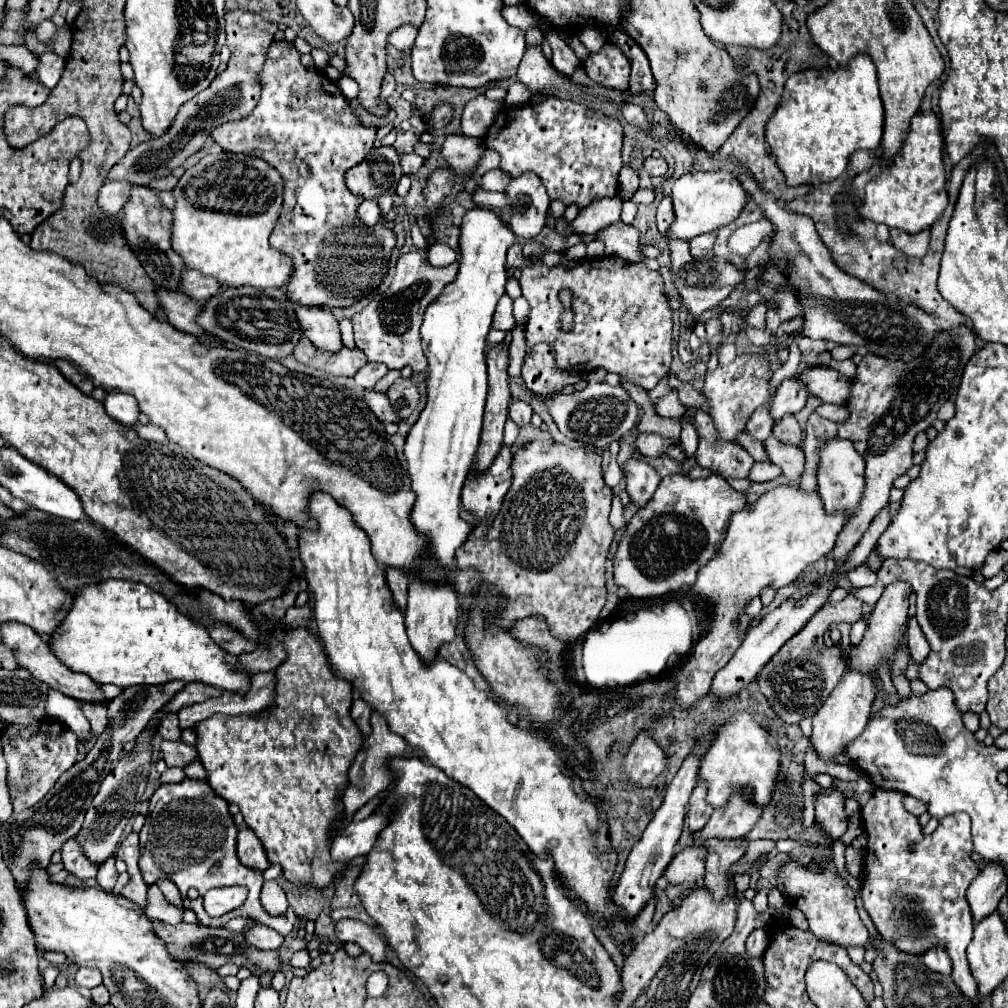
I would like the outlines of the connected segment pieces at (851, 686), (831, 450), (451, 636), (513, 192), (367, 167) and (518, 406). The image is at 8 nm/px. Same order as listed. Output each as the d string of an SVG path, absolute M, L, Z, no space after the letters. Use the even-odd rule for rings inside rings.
M848 670L842 676L842 680L836 684L828 700L824 702L824 706L814 714L814 728L812 728L810 742L824 762L832 762L832 756L842 754L844 744L854 740L866 728L876 694L878 694L878 686L870 676L858 670Z
M828 438L820 446L820 462L818 462L818 492L824 500L824 508L828 512L848 510L854 512L856 504L860 504L860 496L864 492L864 458L858 456L850 440L844 438Z
M412 578L408 588L408 610L406 610L406 632L412 648L418 652L424 664L432 664L438 658L440 646L456 640L456 624L458 624L458 596L450 586L426 584L422 580Z
M524 172L514 178L504 190L512 206L510 220L502 220L518 238L534 238L546 226L546 212L550 206L546 188L534 172Z
M392 146L374 148L364 164L348 170L348 188L364 198L376 198L382 194L396 194L398 180L402 178L402 166L396 150Z
M512 398L510 402L510 414L508 414L518 426L526 426L530 424L530 416L532 416L532 408L526 400L518 400L518 398Z

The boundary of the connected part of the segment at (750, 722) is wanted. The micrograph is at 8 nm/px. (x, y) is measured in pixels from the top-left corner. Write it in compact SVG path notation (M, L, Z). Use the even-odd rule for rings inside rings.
M740 710L728 720L718 724L714 738L698 766L698 780L704 782L708 790L706 802L712 804L714 808L728 804L730 796L734 794L734 788L742 788L746 784L754 788L756 804L766 808L770 804L770 796L774 792L778 778L780 778L780 750L776 738L772 738L746 710Z

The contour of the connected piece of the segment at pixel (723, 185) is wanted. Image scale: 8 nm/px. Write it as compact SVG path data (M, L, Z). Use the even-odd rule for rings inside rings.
M710 170L710 172L694 172L678 178L672 190L672 200L674 200L676 220L670 228L670 234L676 238L692 240L698 234L714 232L736 220L746 208L748 192L744 190L736 174L732 174L730 170Z

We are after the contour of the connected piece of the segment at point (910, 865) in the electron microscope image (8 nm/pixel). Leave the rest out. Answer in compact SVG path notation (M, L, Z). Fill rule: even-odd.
M876 790L862 808L862 822L868 834L866 878L862 898L880 936L894 942L902 952L924 954L932 946L946 946L952 956L952 978L966 998L976 1006L978 988L966 960L966 946L972 940L972 912L966 890L978 876L972 862L970 818L964 812L950 814L938 822L934 834L924 836L914 814L902 804L900 792Z

